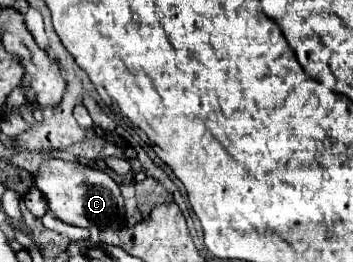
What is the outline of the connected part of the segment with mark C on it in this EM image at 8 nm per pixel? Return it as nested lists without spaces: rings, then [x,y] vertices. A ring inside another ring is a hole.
[[[47,159],[39,165],[33,175],[35,187],[43,193],[49,211],[71,225],[79,227],[121,227],[121,219],[125,215],[123,197],[119,185],[103,171],[89,169],[81,163],[71,163],[63,159]]]

